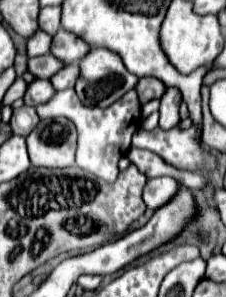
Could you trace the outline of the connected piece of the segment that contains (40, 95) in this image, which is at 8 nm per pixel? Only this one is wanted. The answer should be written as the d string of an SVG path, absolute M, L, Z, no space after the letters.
M36 79L32 83L28 83L28 89L24 93L24 103L26 105L40 105L40 103L46 103L50 97L54 95L54 87L50 85L50 81L46 79Z

